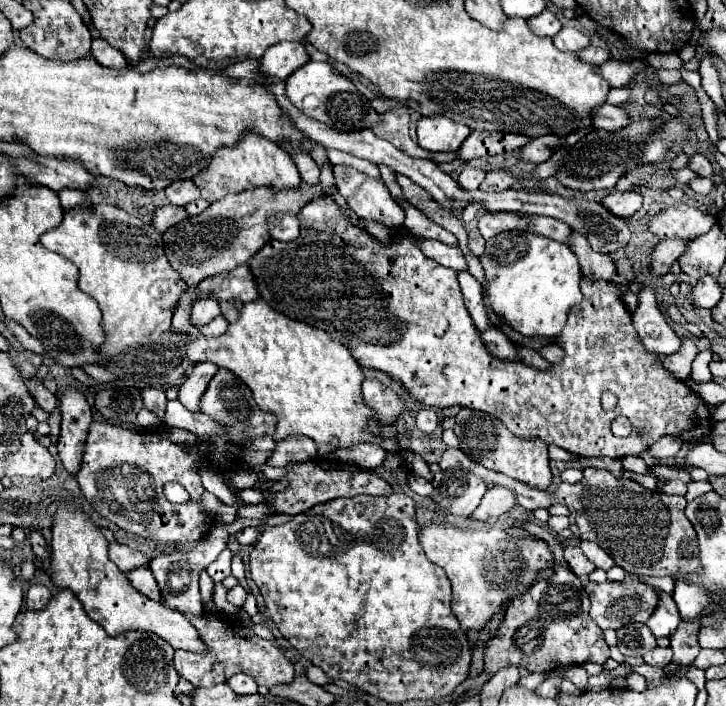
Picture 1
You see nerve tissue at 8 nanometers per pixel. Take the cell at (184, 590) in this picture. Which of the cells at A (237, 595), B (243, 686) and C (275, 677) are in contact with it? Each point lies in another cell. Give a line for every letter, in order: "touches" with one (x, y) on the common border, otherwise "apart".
A: apart
B: apart
C: touches (194, 614)

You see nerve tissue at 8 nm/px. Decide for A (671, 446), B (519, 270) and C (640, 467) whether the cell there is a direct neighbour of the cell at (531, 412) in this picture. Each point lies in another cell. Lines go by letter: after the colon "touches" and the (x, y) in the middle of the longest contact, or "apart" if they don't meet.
A: touches (662, 437)
B: touches (573, 307)
C: touches (630, 455)

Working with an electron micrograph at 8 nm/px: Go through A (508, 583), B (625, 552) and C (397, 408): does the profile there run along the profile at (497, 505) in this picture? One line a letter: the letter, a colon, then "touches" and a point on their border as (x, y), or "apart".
A: touches (481, 522)
B: touches (510, 487)
C: apart

